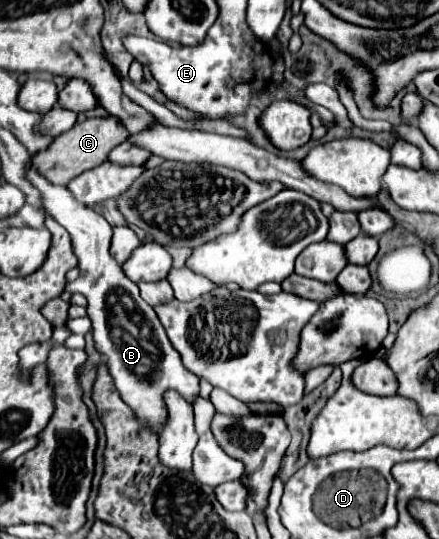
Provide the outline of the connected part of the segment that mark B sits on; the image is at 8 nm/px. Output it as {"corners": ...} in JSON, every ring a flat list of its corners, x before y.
{"corners":[[27,165,27,179,39,191,45,211,71,235,73,251,85,275,77,281,67,283,65,291,80,293,89,299,89,319,93,321,95,347,101,355,107,355,107,365,115,387,121,393,121,399,133,409,133,413,145,427,159,429,165,423,167,413,163,391,177,389,191,403,199,393,199,379,183,367,181,357,167,339,153,307,141,299,139,287,125,277,121,265,111,257,111,225,91,207,77,203,67,187,53,185,31,165]]}

